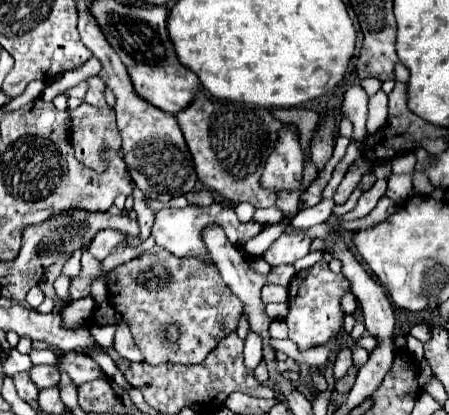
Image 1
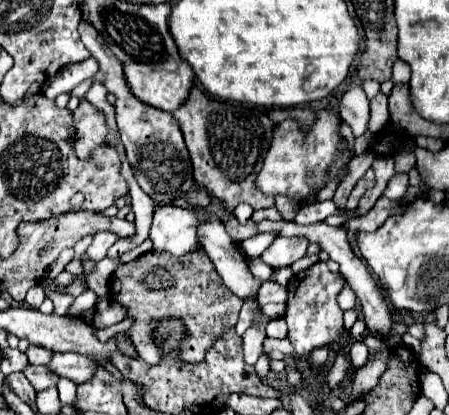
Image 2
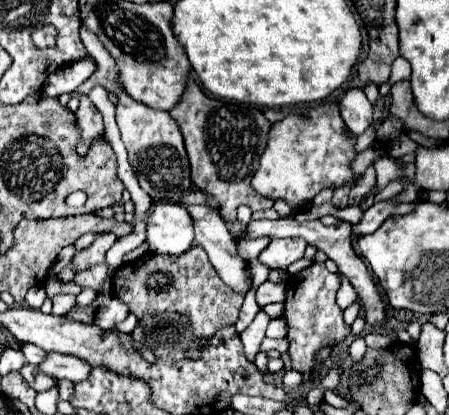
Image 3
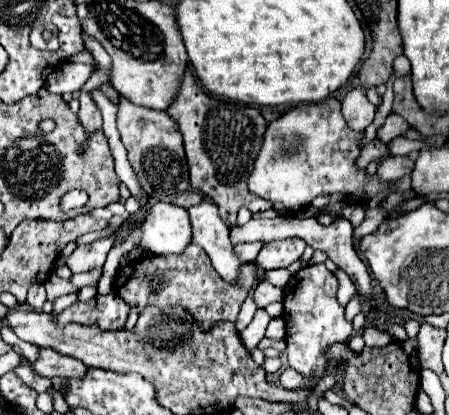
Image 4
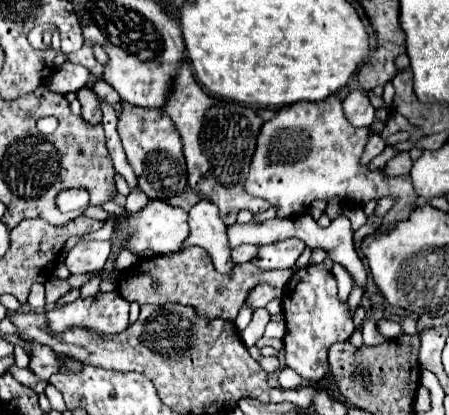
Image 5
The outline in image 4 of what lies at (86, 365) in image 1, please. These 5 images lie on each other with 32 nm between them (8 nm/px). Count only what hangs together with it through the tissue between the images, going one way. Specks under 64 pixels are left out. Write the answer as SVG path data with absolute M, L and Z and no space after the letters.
M38 348L38 360L32 362L32 368L36 370L36 374L44 376L44 378L52 378L52 376L84 376L84 364L76 358L68 358L62 356L50 348Z

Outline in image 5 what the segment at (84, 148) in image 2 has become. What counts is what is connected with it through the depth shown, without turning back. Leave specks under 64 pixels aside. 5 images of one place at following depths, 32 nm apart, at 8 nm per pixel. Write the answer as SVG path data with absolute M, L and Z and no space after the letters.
M84 86L78 90L78 100L82 104L82 118L90 124L98 124L102 120L102 110L100 110L100 102L94 94L92 88Z

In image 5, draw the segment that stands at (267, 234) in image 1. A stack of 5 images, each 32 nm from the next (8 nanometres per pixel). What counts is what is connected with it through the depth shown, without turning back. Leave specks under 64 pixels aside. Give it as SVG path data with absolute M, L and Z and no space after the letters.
M240 246L240 248L234 248L232 250L232 262L236 264L242 264L242 262L248 262L254 254L256 254L258 248L252 248L252 246Z

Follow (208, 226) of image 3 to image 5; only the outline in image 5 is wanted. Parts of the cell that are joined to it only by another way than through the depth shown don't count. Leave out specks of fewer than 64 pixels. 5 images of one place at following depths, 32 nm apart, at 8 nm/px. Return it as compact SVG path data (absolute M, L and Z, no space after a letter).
M200 198L198 204L190 210L190 236L184 240L182 248L188 246L202 246L212 256L212 262L218 272L230 272L234 268L234 262L230 260L230 248L226 242L226 224L218 216L218 208L206 200Z

